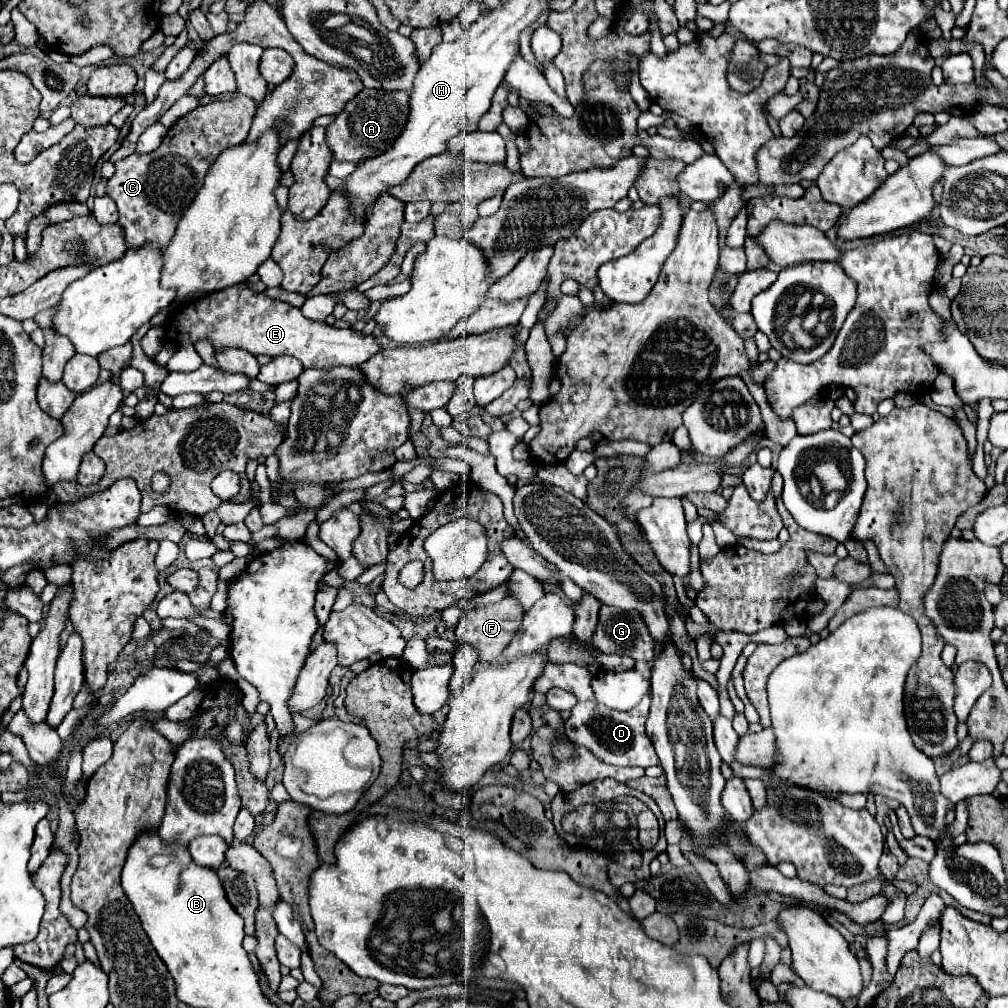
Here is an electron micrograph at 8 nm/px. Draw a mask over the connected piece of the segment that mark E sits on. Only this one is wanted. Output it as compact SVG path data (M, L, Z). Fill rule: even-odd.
M245 283L215 291L199 301L191 301L175 311L175 325L183 337L187 333L193 343L209 337L215 351L225 347L239 347L253 355L293 355L301 359L303 367L315 367L321 371L331 371L335 367L359 367L371 355L383 351L381 343L373 335L363 335L353 329L337 329L327 323L307 319L301 309L271 299L265 293L257 293Z

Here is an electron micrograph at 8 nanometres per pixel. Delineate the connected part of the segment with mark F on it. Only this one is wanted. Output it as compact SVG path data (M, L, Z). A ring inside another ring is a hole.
M511 595L503 597L501 601L493 603L493 605L485 605L485 607L477 607L469 613L463 613L463 617L457 623L455 629L455 637L457 637L457 645L475 645L479 649L479 661L481 663L495 663L503 649L507 649L507 645L511 643L511 639L515 637L515 629L519 629L519 623L523 621L523 607L519 607L519 603L515 603L515 599L511 599Z

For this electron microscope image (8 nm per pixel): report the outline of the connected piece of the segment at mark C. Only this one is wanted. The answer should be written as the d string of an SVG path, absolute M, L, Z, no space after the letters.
M235 95L229 101L201 105L171 125L161 145L151 153L133 153L115 163L115 175L107 181L107 195L119 211L119 225L129 249L147 241L161 243L163 249L175 235L175 227L185 209L195 199L211 163L231 145L241 143L251 129L257 105L247 95Z

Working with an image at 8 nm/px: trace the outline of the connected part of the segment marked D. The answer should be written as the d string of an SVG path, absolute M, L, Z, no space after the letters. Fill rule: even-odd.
M649 695L631 711L611 711L609 707L603 707L601 703L589 703L581 701L571 709L569 719L565 719L565 735L581 747L587 747L595 757L599 757L605 763L611 765L659 765L659 759L655 755L655 747L651 739L645 733L645 719L649 713Z

